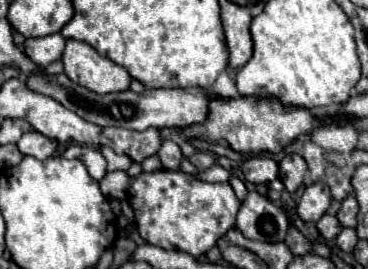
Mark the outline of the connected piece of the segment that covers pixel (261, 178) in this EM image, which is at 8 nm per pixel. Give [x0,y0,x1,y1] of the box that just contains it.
[242,156,278,184]

